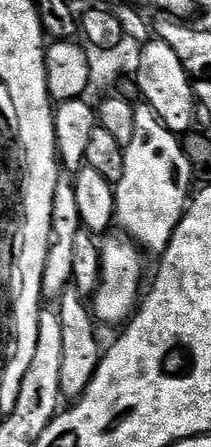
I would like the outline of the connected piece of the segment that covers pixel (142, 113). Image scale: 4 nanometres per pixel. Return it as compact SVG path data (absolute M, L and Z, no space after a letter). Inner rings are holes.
M145 102L136 107L133 142L125 145L123 153L125 174L121 174L121 182L113 185L115 224L123 227L122 235L134 241L144 253L162 254L187 210L193 181L191 163L180 137L168 130Z

